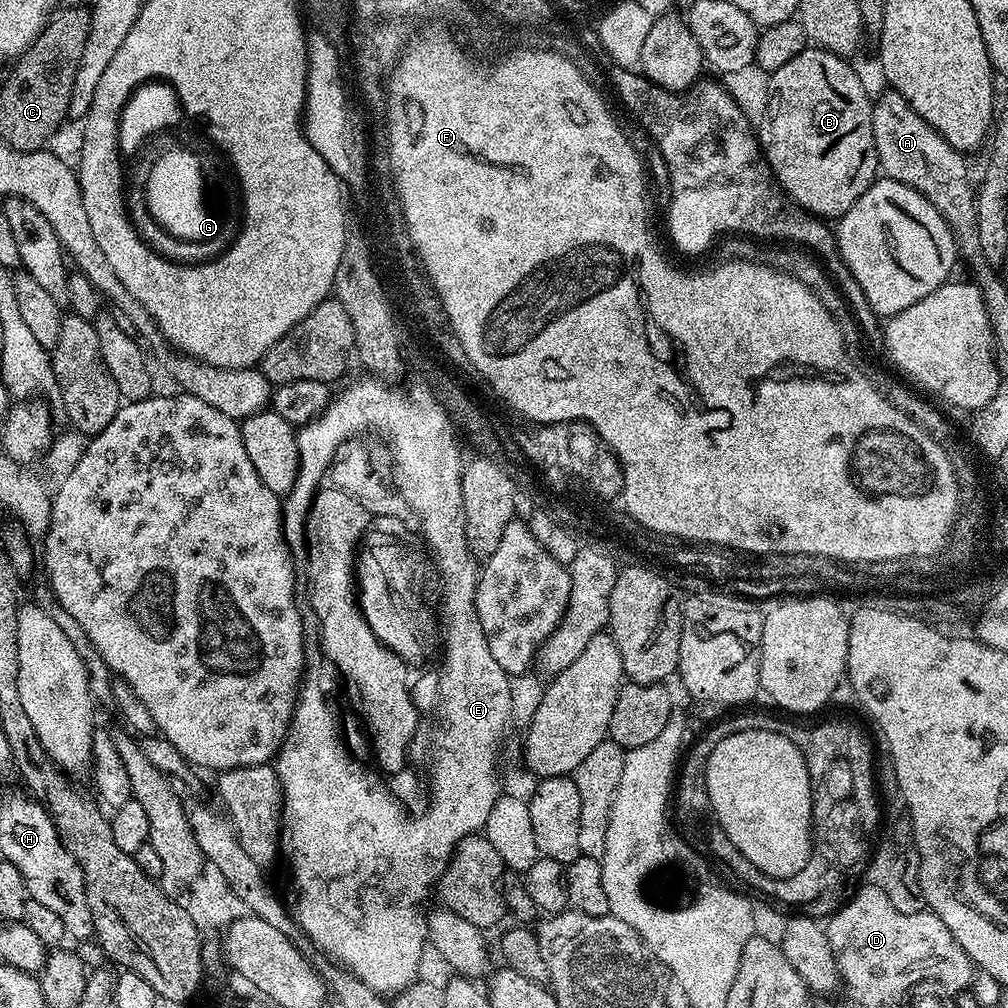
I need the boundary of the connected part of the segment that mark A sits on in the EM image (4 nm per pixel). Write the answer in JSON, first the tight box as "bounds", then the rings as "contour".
{"bounds":[872,90,981,260],"contour":[[[887,90],[873,101],[872,130],[878,165],[881,173],[889,180],[902,182],[915,188],[939,211],[950,225],[956,236],[956,246],[961,257],[968,260],[977,259],[981,255],[979,234],[977,234],[976,192],[973,183],[968,180],[968,168],[965,155],[954,150],[952,146],[929,123],[925,122],[909,103],[897,92]]]}

